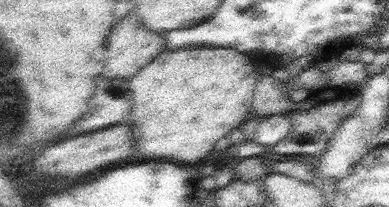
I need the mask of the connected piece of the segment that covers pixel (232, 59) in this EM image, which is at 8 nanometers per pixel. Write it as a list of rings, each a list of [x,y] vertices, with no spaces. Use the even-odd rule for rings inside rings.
[[[193,45],[160,52],[146,67],[143,67],[142,70],[138,71],[136,75],[133,75],[129,79],[133,108],[130,115],[125,117],[121,122],[133,123],[133,132],[137,139],[138,151],[140,151],[140,153],[134,155],[134,161],[140,161],[140,159],[168,160],[184,165],[194,165],[208,159],[207,156],[214,151],[214,145],[216,145],[222,137],[230,134],[232,131],[236,131],[236,129],[241,127],[243,123],[252,116],[251,107],[255,94],[255,87],[261,74],[262,66],[257,65],[251,55],[240,53],[238,50],[229,47]]]

